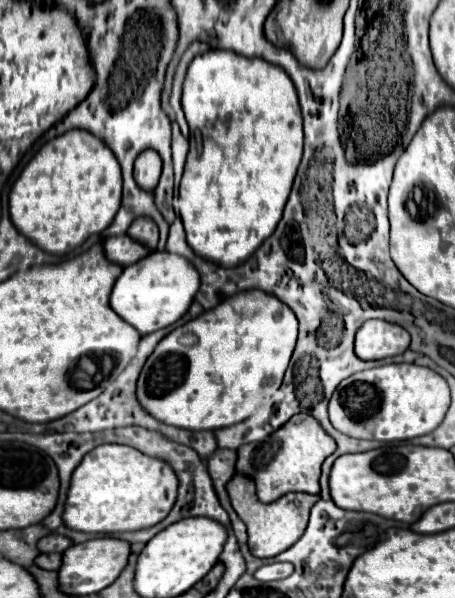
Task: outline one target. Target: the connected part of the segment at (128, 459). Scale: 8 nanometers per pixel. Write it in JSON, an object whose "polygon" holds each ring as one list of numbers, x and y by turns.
{"polygon":[[102,444,88,452,72,474,66,504,64,526,86,534,118,534,144,530,168,516,176,500,178,480,172,468,132,446]]}

